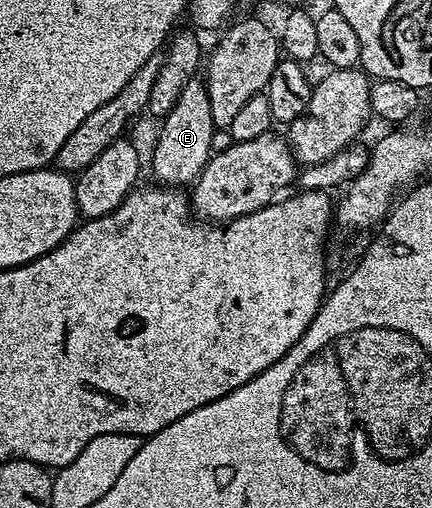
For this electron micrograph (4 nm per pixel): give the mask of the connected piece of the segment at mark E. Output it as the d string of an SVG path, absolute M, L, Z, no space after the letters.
M197 78L186 84L178 102L174 102L174 110L163 117L160 137L156 140L156 149L152 152L152 172L159 183L164 186L191 185L200 171L208 164L208 157L213 155L212 135L217 135L214 118L210 118L210 94L208 85Z

